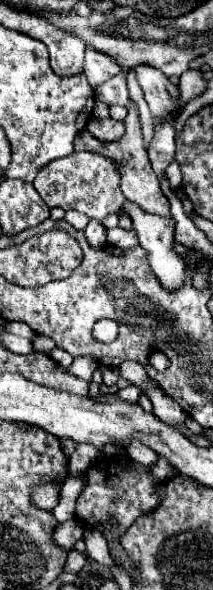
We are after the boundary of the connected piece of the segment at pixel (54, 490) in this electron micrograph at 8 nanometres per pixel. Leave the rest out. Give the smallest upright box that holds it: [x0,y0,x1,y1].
[31,482,63,512]

